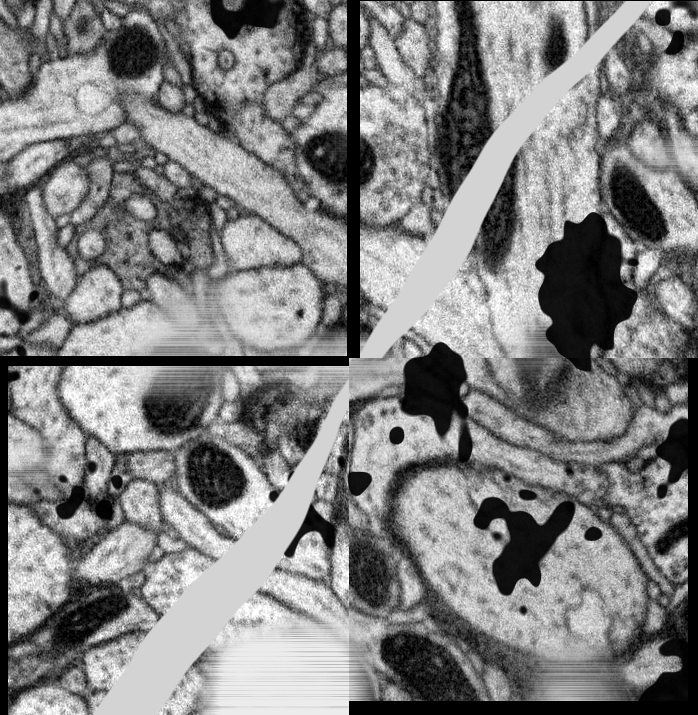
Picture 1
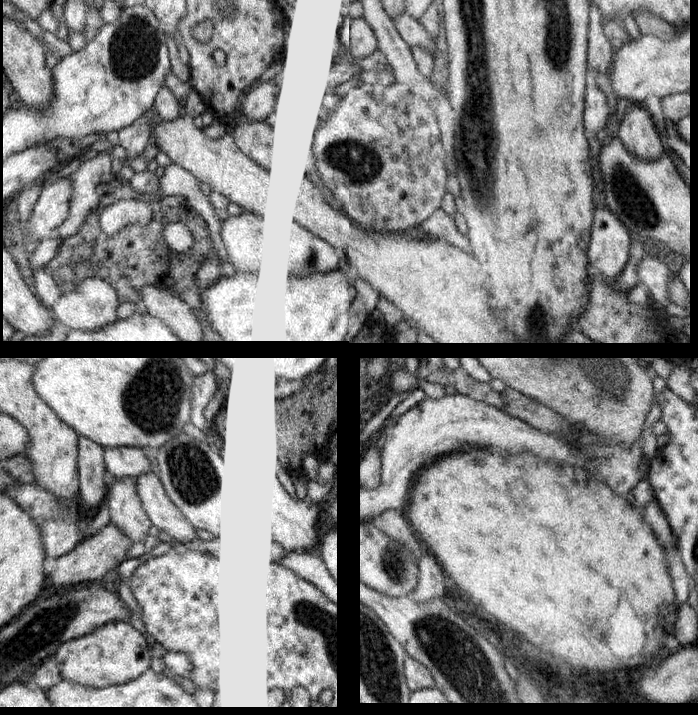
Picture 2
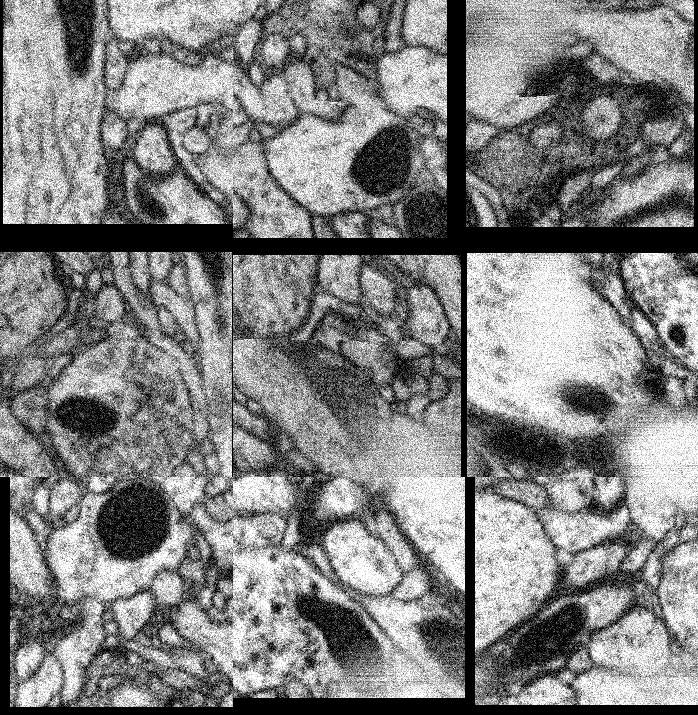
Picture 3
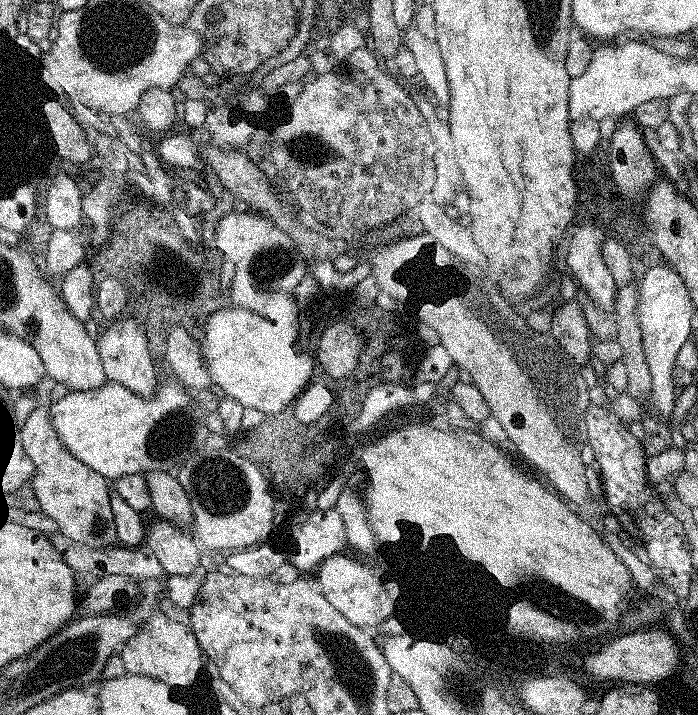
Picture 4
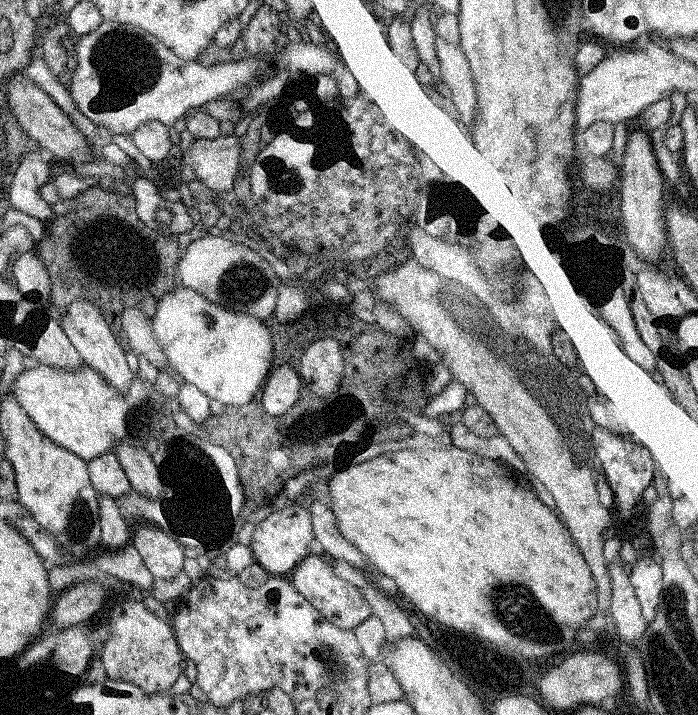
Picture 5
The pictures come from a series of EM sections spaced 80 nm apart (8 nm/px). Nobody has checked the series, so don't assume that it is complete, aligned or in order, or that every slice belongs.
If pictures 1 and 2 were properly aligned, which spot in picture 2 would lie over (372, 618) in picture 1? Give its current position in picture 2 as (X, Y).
(397, 599)

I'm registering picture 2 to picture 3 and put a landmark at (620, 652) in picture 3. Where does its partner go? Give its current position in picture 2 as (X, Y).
(92, 659)

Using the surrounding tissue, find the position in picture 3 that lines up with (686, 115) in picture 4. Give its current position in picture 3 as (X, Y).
(206, 125)

